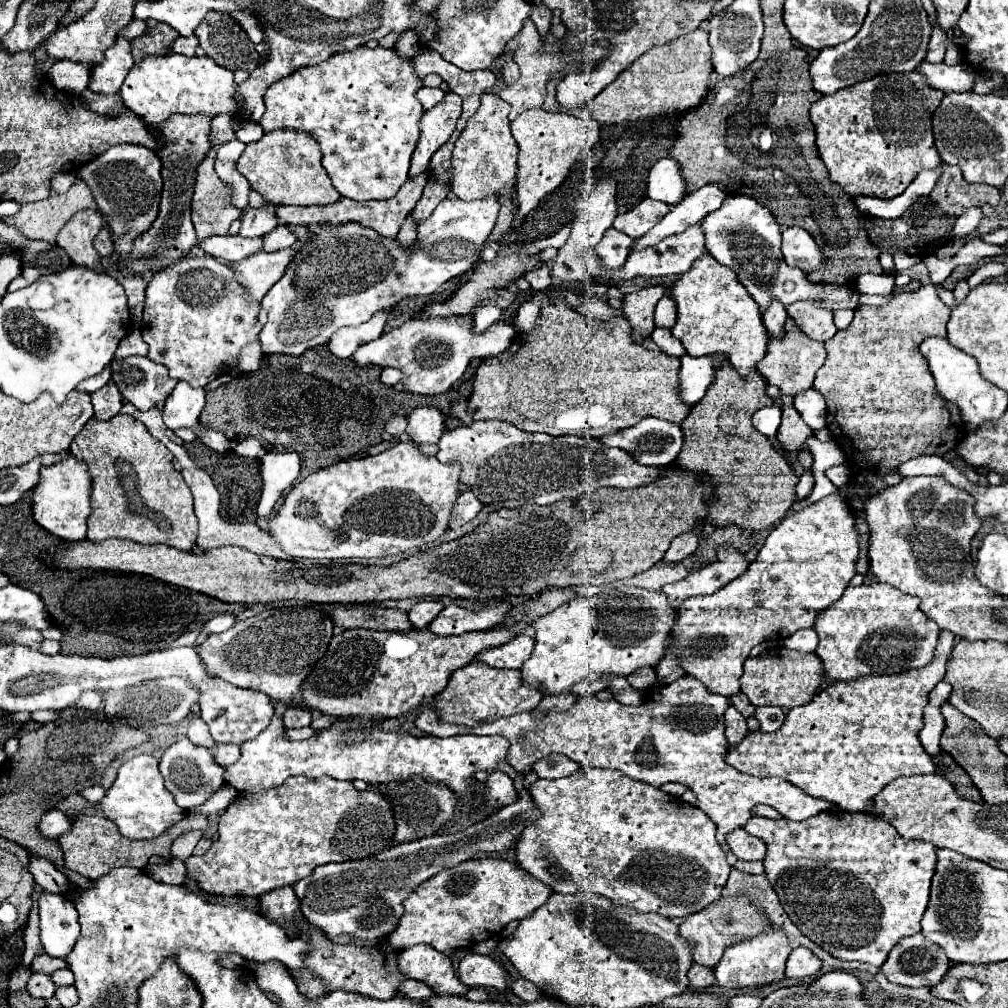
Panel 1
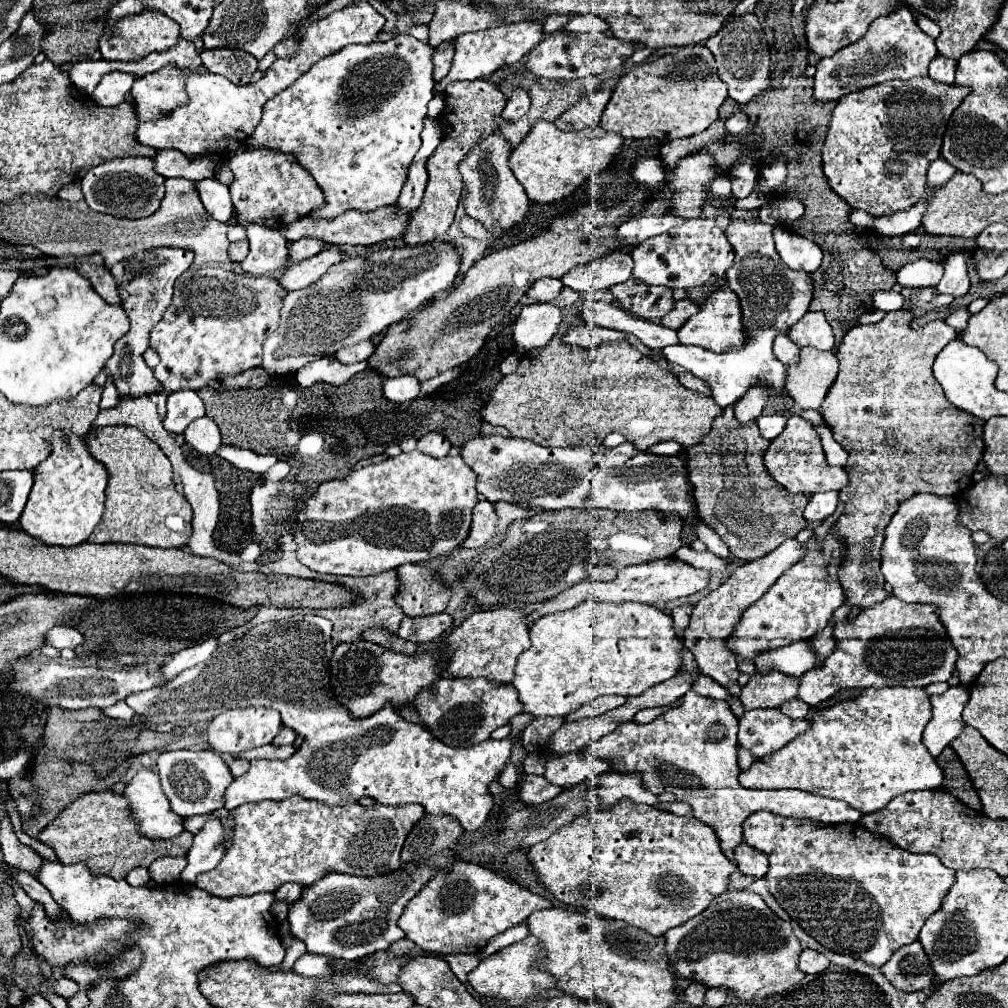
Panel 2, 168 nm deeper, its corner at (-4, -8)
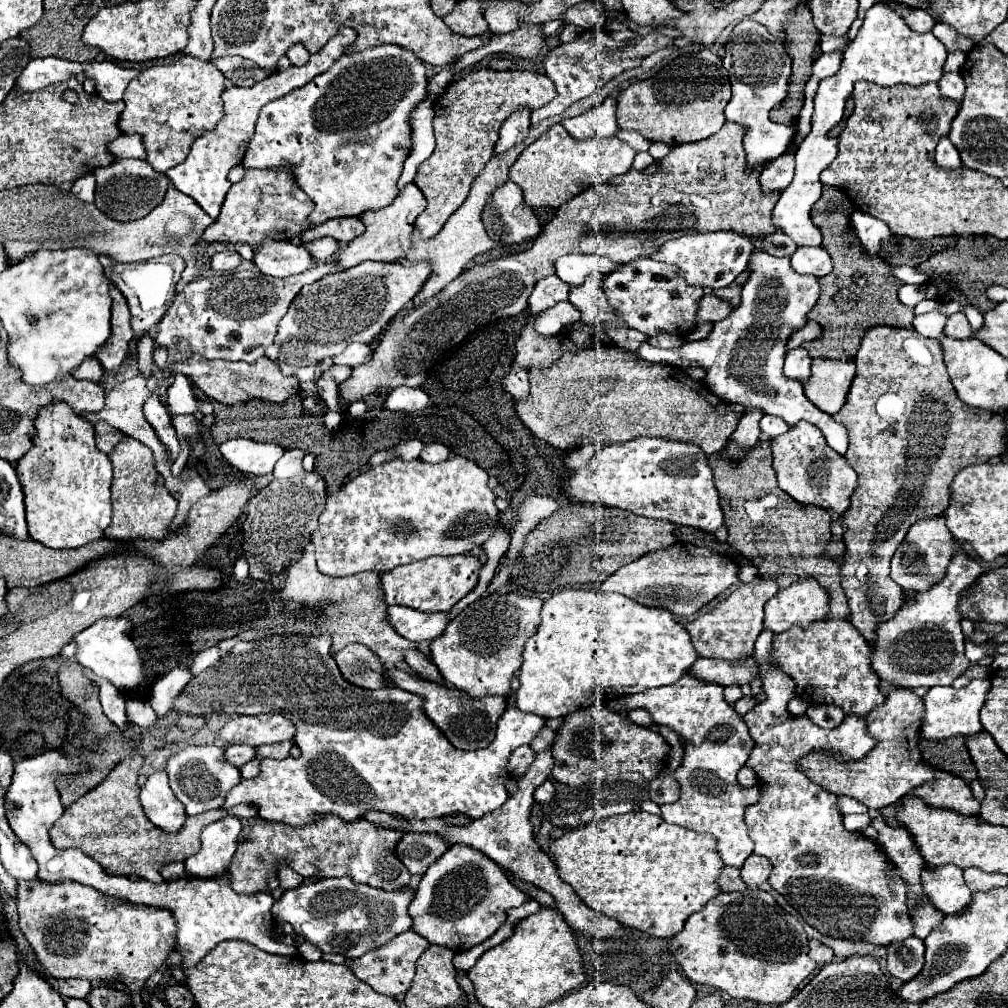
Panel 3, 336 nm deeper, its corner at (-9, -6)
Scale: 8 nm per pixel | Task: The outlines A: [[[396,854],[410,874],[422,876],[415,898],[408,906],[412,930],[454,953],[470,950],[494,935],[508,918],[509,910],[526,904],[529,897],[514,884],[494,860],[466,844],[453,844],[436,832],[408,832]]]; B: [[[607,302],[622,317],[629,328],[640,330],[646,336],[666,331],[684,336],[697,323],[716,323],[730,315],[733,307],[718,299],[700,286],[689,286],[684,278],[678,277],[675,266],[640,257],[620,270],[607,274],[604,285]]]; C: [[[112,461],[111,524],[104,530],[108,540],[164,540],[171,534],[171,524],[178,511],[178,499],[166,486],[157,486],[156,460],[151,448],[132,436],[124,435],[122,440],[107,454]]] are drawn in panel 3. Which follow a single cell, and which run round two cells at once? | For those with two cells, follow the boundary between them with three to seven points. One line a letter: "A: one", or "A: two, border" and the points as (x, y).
A: two, border (451, 845), (436, 860), (422, 876)
B: two, border (707, 291), (697, 302), (694, 315), (694, 319), (697, 322)
C: one

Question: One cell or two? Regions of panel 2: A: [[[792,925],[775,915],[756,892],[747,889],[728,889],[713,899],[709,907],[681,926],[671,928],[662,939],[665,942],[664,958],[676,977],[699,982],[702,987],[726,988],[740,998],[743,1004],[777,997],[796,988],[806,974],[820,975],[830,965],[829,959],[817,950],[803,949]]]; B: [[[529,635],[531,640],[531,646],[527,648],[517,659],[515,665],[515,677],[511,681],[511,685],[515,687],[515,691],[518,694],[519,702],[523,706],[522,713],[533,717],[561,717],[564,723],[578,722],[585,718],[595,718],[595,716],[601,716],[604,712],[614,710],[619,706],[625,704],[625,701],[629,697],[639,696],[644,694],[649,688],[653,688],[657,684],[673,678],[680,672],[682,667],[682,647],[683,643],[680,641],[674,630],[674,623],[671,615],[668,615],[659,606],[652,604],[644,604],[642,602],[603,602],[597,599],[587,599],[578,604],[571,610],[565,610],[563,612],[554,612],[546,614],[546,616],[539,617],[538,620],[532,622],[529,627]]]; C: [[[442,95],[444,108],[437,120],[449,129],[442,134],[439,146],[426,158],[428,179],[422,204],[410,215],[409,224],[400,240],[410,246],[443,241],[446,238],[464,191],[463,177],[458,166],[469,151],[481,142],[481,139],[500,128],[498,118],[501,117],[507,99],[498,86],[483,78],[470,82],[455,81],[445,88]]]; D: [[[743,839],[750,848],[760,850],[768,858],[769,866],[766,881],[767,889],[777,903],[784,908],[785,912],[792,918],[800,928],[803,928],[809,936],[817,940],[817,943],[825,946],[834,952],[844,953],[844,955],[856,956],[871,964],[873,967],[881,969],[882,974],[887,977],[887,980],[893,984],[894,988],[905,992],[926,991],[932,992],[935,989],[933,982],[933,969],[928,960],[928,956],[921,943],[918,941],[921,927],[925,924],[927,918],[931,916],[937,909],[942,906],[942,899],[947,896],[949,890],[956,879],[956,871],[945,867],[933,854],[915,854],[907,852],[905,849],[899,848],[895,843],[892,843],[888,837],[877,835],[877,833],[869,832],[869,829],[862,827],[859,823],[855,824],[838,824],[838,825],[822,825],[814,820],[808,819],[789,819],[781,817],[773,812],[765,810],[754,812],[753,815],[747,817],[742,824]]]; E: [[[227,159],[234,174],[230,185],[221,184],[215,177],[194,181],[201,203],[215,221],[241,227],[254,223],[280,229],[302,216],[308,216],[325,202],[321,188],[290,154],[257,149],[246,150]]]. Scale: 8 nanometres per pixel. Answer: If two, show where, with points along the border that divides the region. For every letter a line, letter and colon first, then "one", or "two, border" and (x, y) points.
A: two, border (803, 949), (799, 954), (797, 965), (805, 974)
B: two, border (627, 697), (619, 694), (600, 695), (584, 703), (563, 718)
C: one
D: two, border (917, 941), (915, 940), (899, 947), (879, 968)
E: two, border (228, 185), (232, 204), (229, 218), (230, 223)

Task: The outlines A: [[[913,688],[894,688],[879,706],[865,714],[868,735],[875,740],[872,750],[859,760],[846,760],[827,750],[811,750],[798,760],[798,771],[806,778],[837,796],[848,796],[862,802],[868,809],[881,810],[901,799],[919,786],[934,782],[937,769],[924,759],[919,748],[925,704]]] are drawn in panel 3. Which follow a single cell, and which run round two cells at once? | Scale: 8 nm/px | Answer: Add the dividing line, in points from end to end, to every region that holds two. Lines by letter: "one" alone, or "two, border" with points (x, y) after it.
A: one

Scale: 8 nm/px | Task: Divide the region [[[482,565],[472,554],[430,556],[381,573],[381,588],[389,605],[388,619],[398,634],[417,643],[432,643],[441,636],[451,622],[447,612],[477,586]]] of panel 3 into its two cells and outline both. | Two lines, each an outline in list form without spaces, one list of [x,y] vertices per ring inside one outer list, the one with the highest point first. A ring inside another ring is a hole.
[[[472,554],[430,556],[381,573],[381,588],[384,589],[388,605],[413,608],[419,612],[447,613],[454,604],[477,586],[482,565],[480,559]]]
[[[389,605],[388,619],[398,634],[412,642],[432,643],[441,636],[451,617],[446,612],[419,612],[413,608]]]

